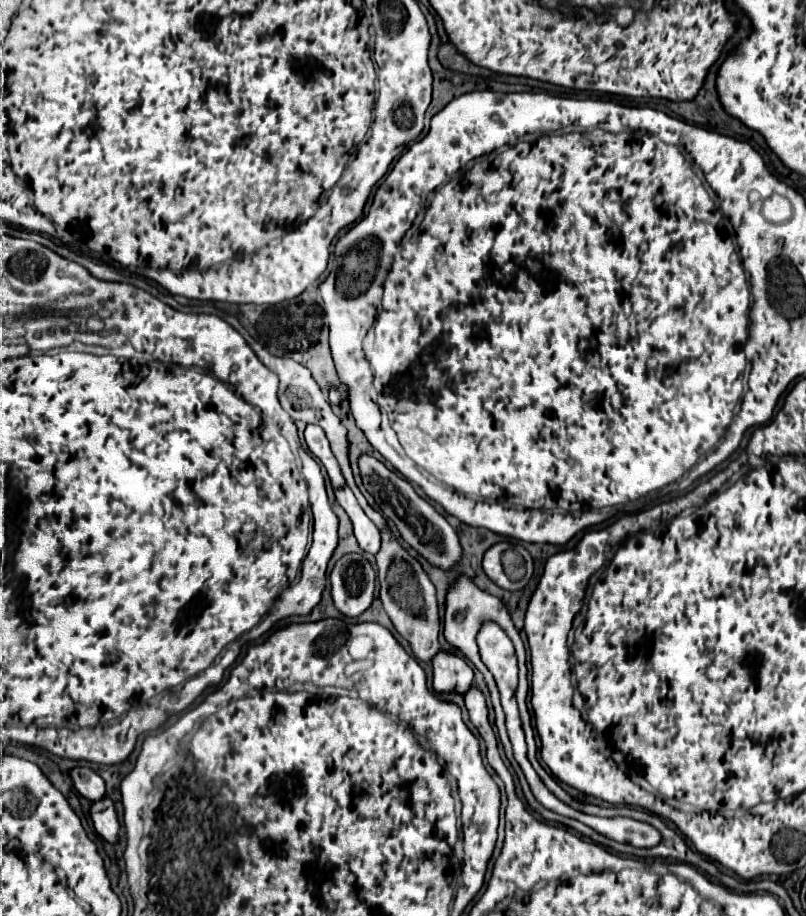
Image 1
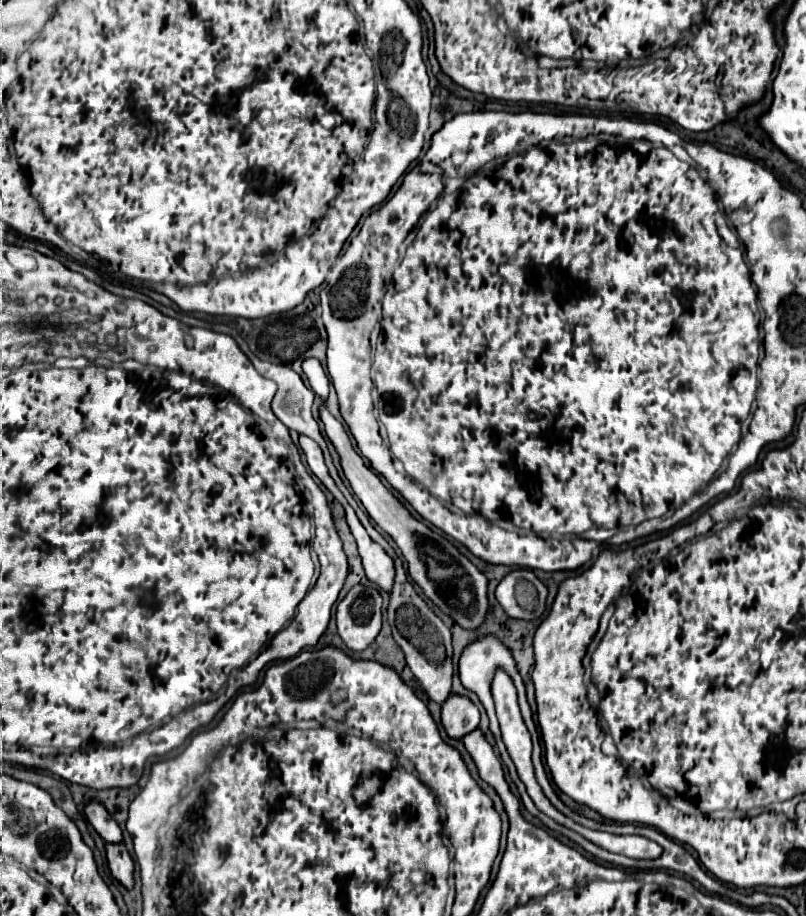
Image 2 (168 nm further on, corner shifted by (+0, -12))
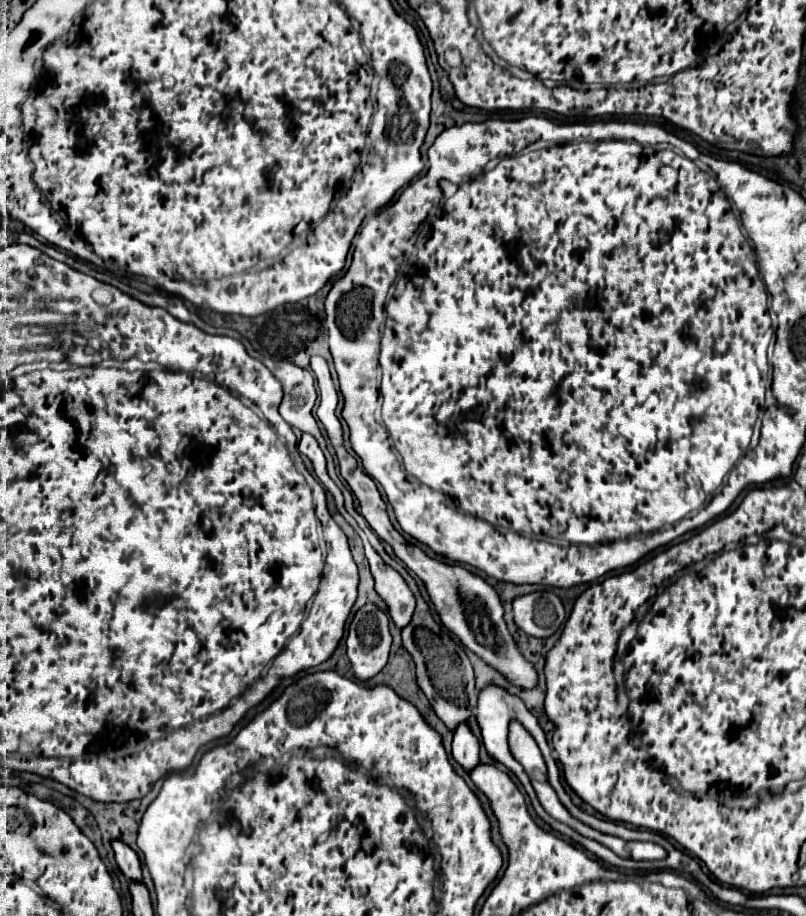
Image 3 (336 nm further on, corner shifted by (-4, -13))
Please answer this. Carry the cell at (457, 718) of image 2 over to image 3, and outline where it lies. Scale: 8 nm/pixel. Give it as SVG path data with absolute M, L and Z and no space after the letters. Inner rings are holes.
M460 725L460 727L454 731L452 755L454 755L456 763L458 763L466 773L470 773L470 771L480 763L480 757L478 757L478 739L472 735L472 731L470 731L468 725Z

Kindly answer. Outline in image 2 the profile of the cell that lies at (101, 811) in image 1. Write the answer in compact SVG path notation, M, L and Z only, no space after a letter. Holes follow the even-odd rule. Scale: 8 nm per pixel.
M106 842L106 858L108 866L114 878L118 878L126 888L132 888L132 872L134 872L134 862L124 846L124 842Z

